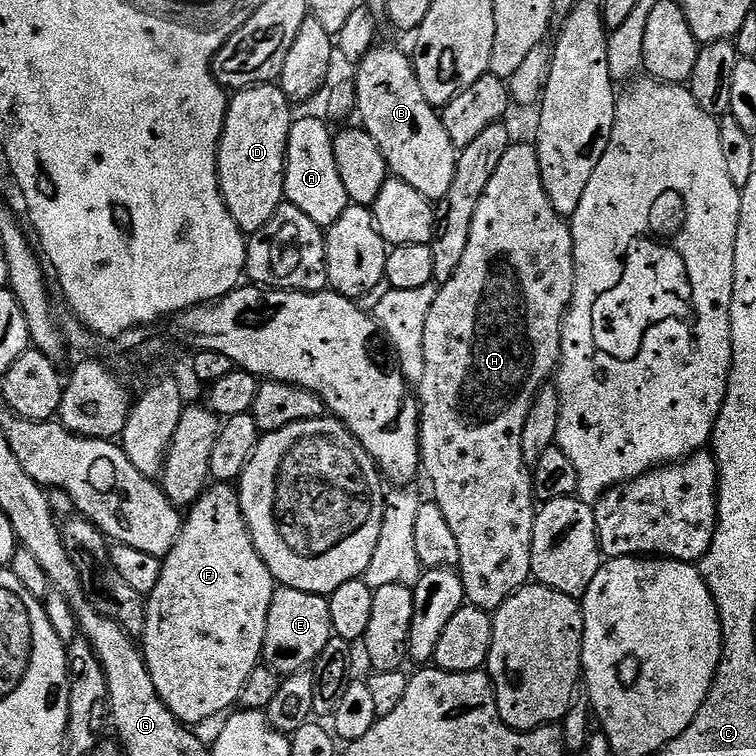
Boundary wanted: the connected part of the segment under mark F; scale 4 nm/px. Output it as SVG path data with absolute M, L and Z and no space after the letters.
M216 482L205 490L196 500L196 503L187 509L183 517L180 536L176 540L168 555L163 557L160 566L160 577L154 586L154 590L147 593L148 609L144 612L144 640L142 639L142 651L144 660L148 664L148 673L156 687L156 693L162 698L162 702L172 711L172 715L185 726L197 726L203 720L216 716L219 712L227 713L229 709L240 699L242 686L246 686L246 678L261 663L264 655L264 639L266 638L266 626L268 625L268 611L272 605L272 594L276 591L278 584L272 572L264 564L263 558L252 544L252 536L248 533L248 524L240 509L239 491L231 483Z

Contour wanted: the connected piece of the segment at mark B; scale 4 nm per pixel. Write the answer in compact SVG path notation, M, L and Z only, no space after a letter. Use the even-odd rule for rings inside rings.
M373 47L372 51L367 52L355 69L356 112L361 120L359 123L364 131L371 134L374 142L378 142L395 179L404 180L410 186L414 186L418 194L430 201L443 201L454 182L458 150L454 142L450 142L450 134L446 134L441 113L433 108L430 102L426 102L426 94L422 94L422 86L418 86L416 69L413 68L411 59L405 53L403 56L396 48L380 47Z

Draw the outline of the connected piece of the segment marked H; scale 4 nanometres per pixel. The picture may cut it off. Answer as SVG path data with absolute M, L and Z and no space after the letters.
M513 143L506 150L506 154L502 154L502 162L498 170L494 170L490 182L486 182L486 190L478 202L478 210L474 210L470 238L466 242L466 254L462 254L462 262L458 270L447 282L439 285L434 302L430 306L430 314L426 318L424 331L424 373L418 381L422 468L426 476L428 472L429 478L432 479L432 492L436 495L433 496L434 503L442 510L458 542L460 555L458 571L467 603L485 610L499 608L503 600L507 600L513 592L523 588L532 576L532 535L538 508L537 505L532 505L532 500L534 501L532 478L524 462L524 451L520 448L522 430L526 426L526 418L532 409L532 401L557 371L560 362L560 329L564 323L565 311L572 302L575 281L576 267L572 261L572 230L569 221L556 213L544 190L535 147L531 143Z

